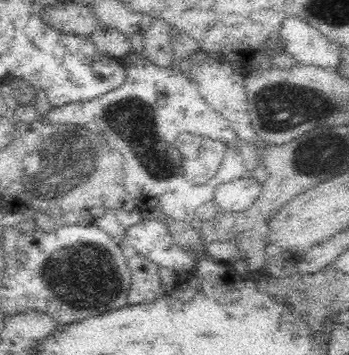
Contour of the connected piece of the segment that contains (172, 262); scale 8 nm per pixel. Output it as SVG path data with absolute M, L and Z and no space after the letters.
M144 219L131 225L118 245L128 256L138 253L180 275L189 275L195 269L193 256L174 243L168 225L158 219Z

